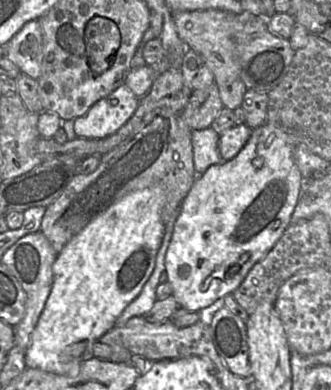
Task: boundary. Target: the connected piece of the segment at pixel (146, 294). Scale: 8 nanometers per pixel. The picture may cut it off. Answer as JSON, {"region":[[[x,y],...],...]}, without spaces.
{"region":[[[162,240],[159,248],[155,268],[143,286],[138,296],[123,310],[116,320],[117,326],[124,325],[129,319],[135,316],[143,316],[151,310],[157,300],[156,288],[160,283],[160,276],[165,270],[165,255],[169,246],[169,240]]]}

